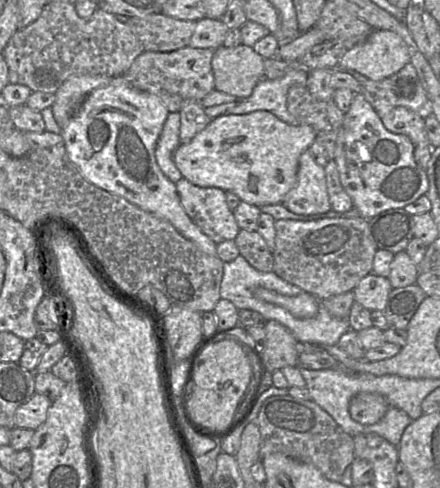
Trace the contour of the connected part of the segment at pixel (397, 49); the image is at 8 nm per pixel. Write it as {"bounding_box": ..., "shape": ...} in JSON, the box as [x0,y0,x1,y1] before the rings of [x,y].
{"bounding_box":[337,30,410,81],"shape":[[[374,30],[364,41],[347,50],[337,69],[353,70],[370,80],[380,81],[397,73],[410,59],[408,46],[400,35]]]}

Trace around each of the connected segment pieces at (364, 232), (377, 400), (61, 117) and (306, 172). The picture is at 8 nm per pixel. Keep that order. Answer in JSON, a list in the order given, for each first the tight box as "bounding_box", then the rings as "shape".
[{"bounding_box":[273,216,377,300],"shape":[[[358,216],[323,218],[312,221],[276,220],[275,230],[273,272],[318,300],[353,291],[362,278],[372,273],[373,259],[377,248],[368,234],[368,219]]]},{"bounding_box":[349,392,388,424],"shape":[[[360,392],[354,395],[349,403],[349,413],[353,420],[361,424],[377,423],[388,410],[386,399],[373,392]]]},{"bounding_box":[51,74,113,129],"shape":[[[73,74],[68,77],[55,92],[55,102],[51,106],[56,123],[62,129],[77,113],[80,105],[89,93],[110,83],[113,77],[103,75]]]},{"bounding_box":[281,149,331,215],"shape":[[[309,149],[301,154],[297,181],[281,204],[299,215],[322,214],[331,210],[324,167],[315,162]]]}]

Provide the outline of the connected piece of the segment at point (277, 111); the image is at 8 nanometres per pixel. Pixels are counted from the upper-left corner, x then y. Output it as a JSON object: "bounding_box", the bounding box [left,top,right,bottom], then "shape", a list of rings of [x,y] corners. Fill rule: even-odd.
{"bounding_box":[223,68,308,125],"shape":[[[296,68],[276,79],[264,77],[257,83],[249,97],[239,99],[238,103],[223,115],[242,115],[265,110],[287,124],[299,125],[287,109],[287,94],[292,86],[307,86],[308,70],[308,68]]]}

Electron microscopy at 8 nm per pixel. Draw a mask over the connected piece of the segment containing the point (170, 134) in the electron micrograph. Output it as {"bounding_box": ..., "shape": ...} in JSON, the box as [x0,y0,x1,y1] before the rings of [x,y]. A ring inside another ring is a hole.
{"bounding_box":[155,112,182,183],"shape":[[[169,112],[157,141],[155,158],[161,171],[173,183],[178,182],[182,178],[173,160],[173,154],[180,145],[179,132],[180,114],[178,112]]]}

